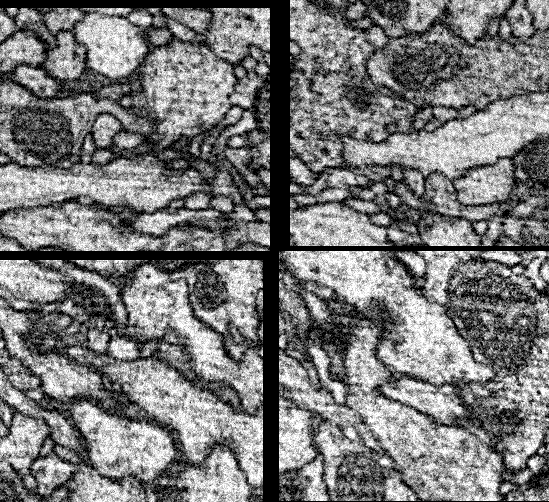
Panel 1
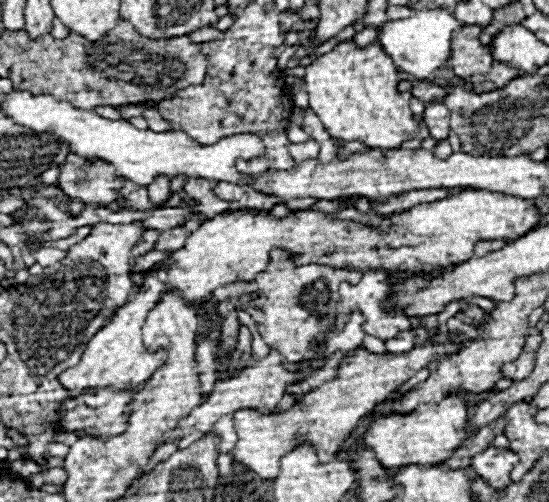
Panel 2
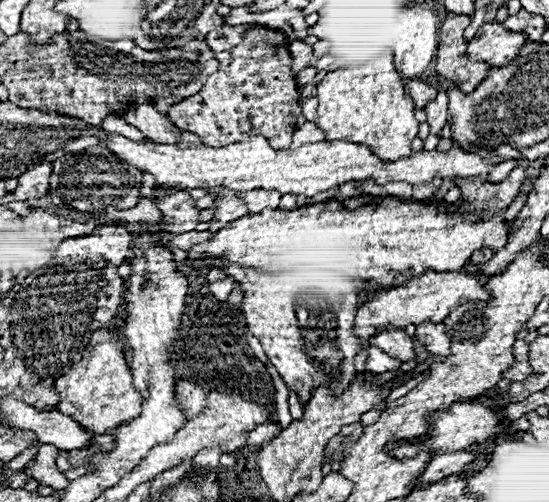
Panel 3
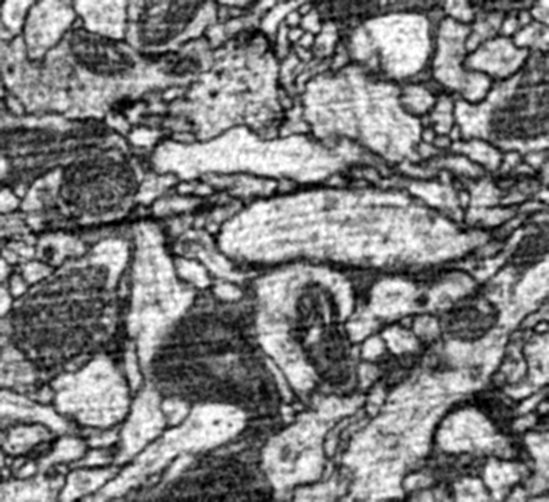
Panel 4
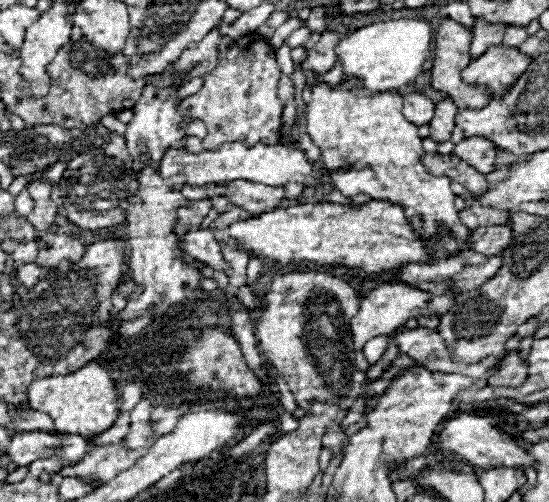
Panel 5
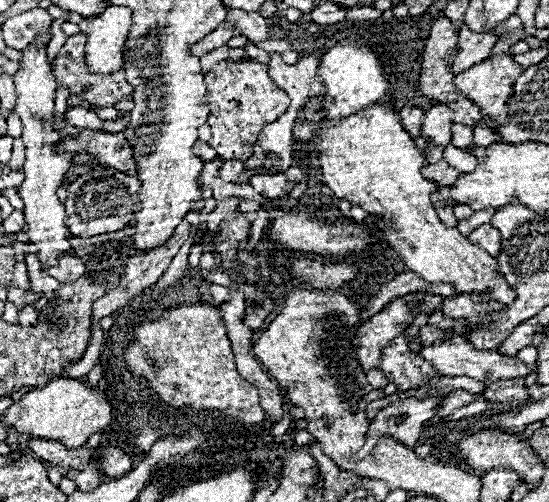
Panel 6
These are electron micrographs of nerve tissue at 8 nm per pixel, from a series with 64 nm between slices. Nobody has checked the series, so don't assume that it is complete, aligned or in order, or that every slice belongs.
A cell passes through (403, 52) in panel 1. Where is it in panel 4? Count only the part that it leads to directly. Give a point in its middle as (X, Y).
(85, 76)

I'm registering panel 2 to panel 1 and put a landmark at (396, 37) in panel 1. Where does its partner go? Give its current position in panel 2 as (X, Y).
(172, 34)

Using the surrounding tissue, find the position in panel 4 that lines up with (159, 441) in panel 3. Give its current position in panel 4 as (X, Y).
(151, 435)

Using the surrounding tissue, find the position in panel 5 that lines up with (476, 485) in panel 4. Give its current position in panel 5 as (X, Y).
(472, 489)

